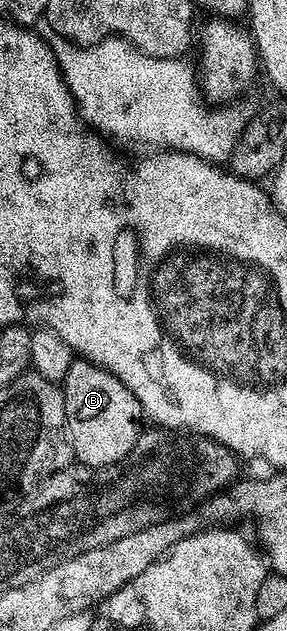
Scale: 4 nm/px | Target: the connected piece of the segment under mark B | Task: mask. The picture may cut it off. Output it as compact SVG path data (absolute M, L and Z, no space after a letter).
M77 358L73 360L67 376L62 384L64 404L66 405L66 421L68 422L68 440L72 442L72 454L83 466L99 469L113 467L116 463L123 463L128 454L134 449L142 430L146 416L140 403L130 393L126 385L118 377L114 377L103 367L97 366L88 360Z

